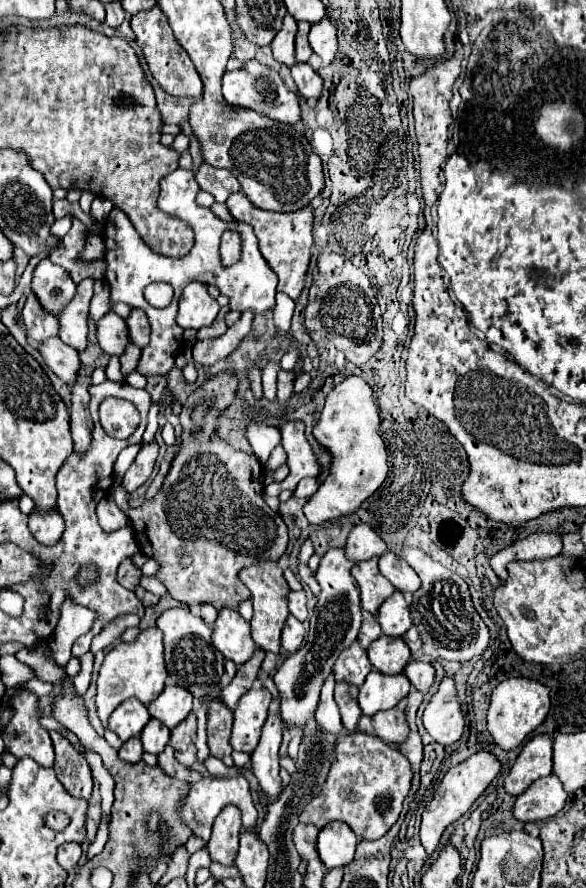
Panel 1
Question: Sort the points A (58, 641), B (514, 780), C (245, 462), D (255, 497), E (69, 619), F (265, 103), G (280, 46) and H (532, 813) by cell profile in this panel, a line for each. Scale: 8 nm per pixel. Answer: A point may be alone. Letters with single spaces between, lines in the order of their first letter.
A E
B
C D
F
G
H

